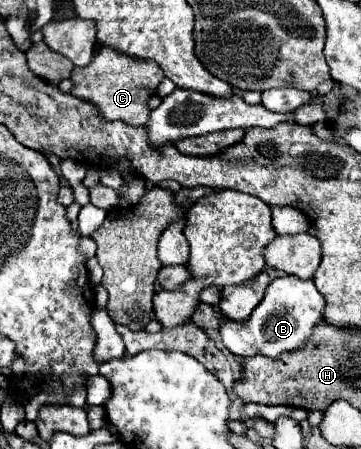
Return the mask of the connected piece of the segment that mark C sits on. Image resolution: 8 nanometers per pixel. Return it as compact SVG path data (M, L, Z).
M100 46L88 66L72 70L74 88L70 90L70 94L96 104L100 116L108 122L122 120L130 126L146 126L150 116L146 102L152 94L156 94L156 88L164 78L166 76L162 68L158 68L154 60L138 60L134 56L112 50L110 46Z

